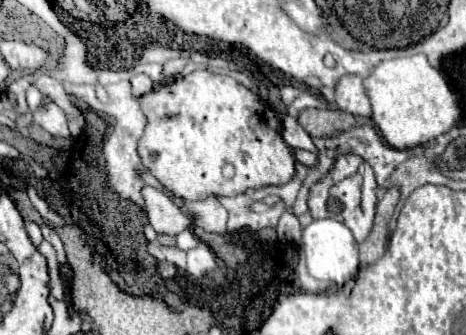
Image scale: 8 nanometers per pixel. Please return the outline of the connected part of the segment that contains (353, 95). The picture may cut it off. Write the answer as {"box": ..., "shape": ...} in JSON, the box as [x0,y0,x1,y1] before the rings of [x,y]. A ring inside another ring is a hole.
{"box":[334,75,370,117],"shape":[[[358,75],[340,77],[334,85],[334,95],[336,95],[336,105],[342,111],[360,117],[370,117],[370,101],[362,87],[362,77]]]}

